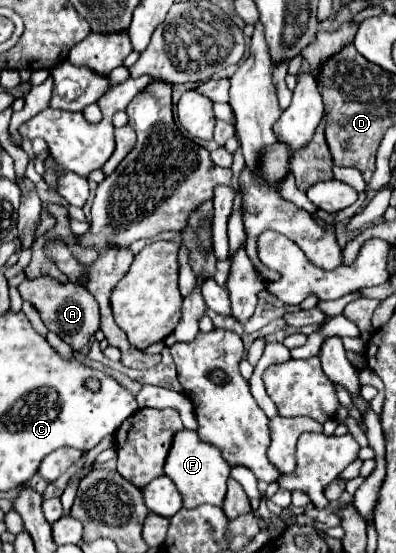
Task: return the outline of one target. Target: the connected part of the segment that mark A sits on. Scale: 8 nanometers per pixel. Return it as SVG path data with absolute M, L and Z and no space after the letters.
M41 274L35 280L23 280L17 286L17 290L23 296L23 300L27 300L35 306L35 310L39 312L45 326L51 332L55 332L63 342L67 342L73 350L81 350L89 342L89 338L99 330L97 302L93 300L93 296L89 296L87 288L83 288L83 286L71 284L71 282L63 284L57 278Z

